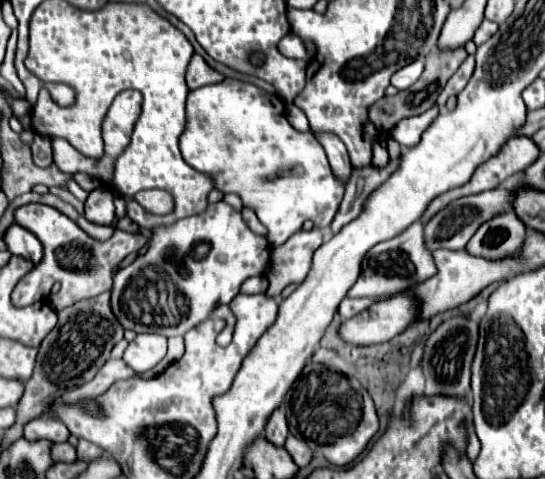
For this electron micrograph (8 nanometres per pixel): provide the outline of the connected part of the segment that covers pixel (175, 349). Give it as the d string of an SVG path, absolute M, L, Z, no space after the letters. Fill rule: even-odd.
M169 338L169 352L167 352L167 356L153 370L141 374L141 378L151 378L151 376L163 372L163 368L167 368L171 362L175 362L175 360L179 360L183 356L183 348L185 348L183 338Z

